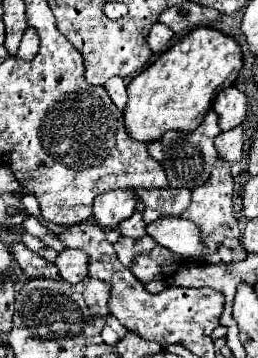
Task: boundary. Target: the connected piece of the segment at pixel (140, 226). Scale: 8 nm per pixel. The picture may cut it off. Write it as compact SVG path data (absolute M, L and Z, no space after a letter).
M139 203L137 207L135 207L135 213L129 217L129 219L125 219L125 221L121 221L119 223L119 233L123 235L123 237L133 237L133 239L137 239L137 237L143 237L145 235L145 223L143 223L143 209L145 209L145 205L143 203Z

